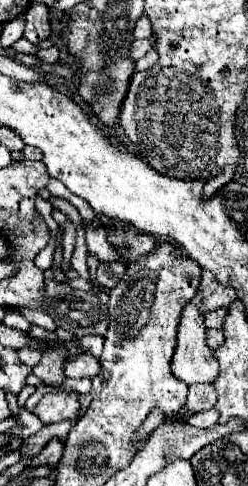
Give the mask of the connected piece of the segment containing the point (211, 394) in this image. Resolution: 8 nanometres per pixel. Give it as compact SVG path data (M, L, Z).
M191 385L185 407L189 413L199 413L213 409L215 401L217 401L217 391L213 385Z

